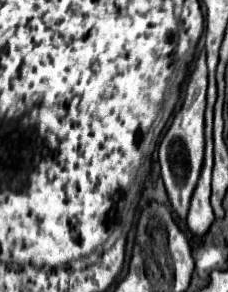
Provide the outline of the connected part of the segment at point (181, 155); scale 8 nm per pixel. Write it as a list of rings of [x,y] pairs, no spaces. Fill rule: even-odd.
[[[199,52],[195,58],[195,68],[187,80],[185,96],[181,108],[175,112],[173,122],[169,130],[165,132],[161,144],[159,144],[159,164],[161,164],[161,176],[171,200],[171,206],[179,218],[187,216],[189,210],[189,198],[195,190],[195,184],[199,180],[201,164],[203,164],[203,112],[205,112],[205,92],[207,92],[207,66],[205,66],[205,52]]]

